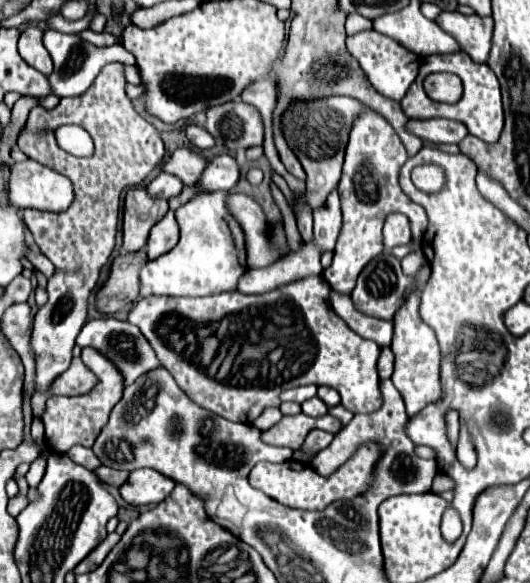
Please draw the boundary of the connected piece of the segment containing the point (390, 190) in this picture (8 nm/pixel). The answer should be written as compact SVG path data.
M365 108L355 120L349 136L343 178L339 182L343 226L339 232L337 246L333 250L333 264L327 270L323 270L325 280L331 284L335 292L349 294L355 288L355 280L363 266L373 256L383 252L381 228L387 214L391 212L405 214L410 221L412 238L419 243L422 242L427 230L425 210L413 200L409 200L409 196L399 186L399 170L405 164L405 160L407 160L405 146L401 144L391 124L377 112Z

